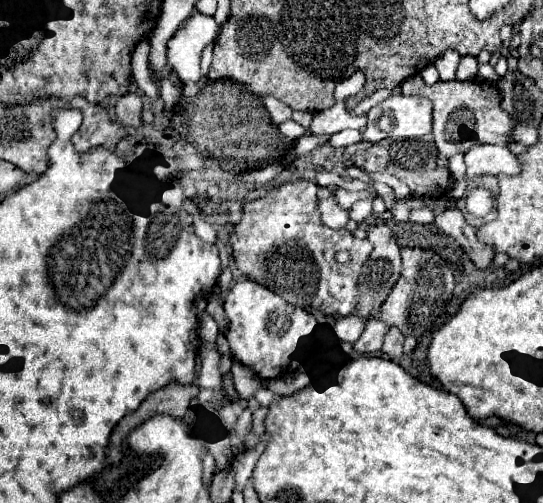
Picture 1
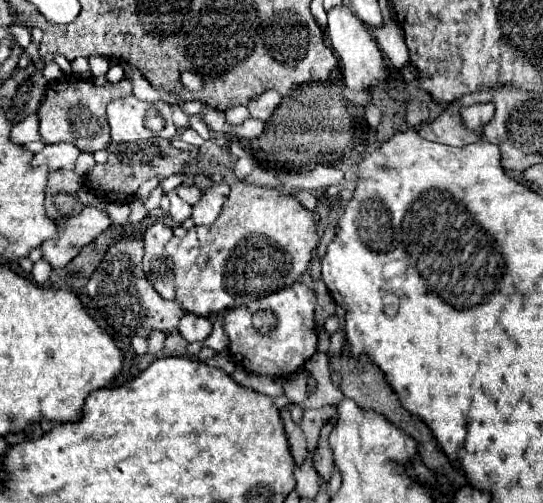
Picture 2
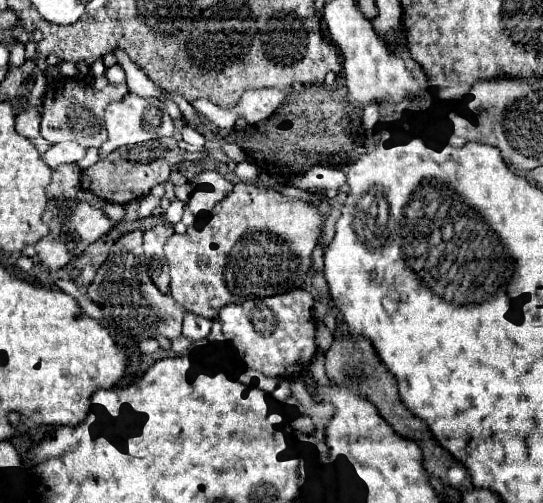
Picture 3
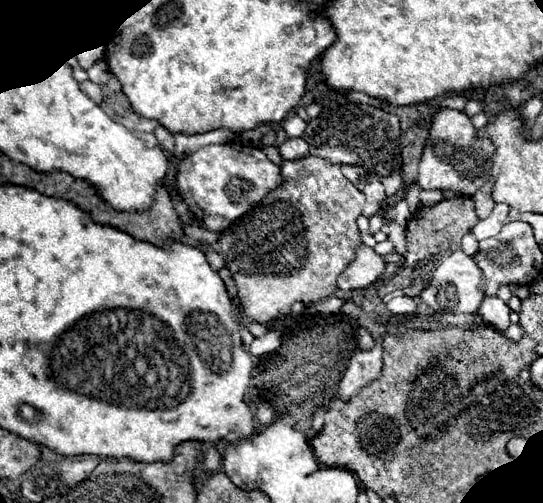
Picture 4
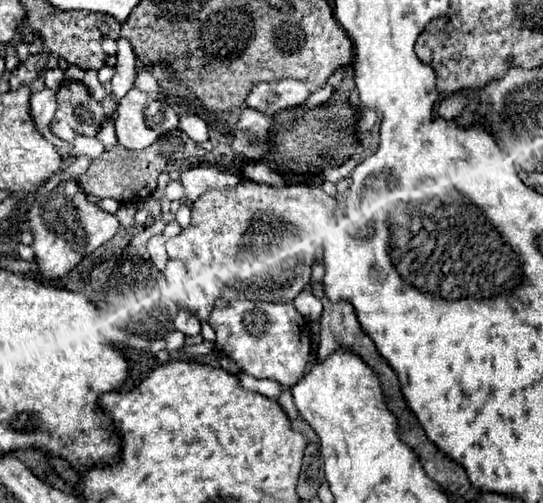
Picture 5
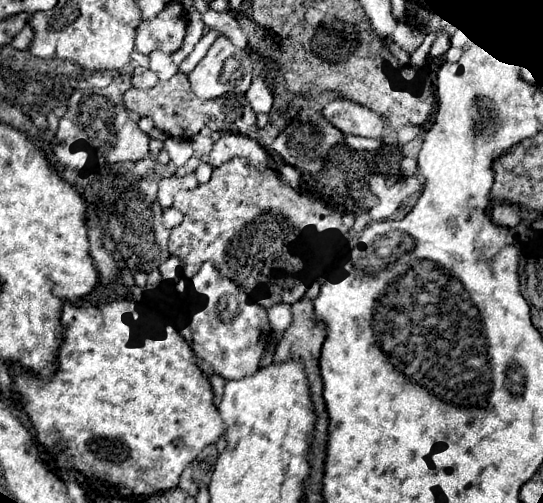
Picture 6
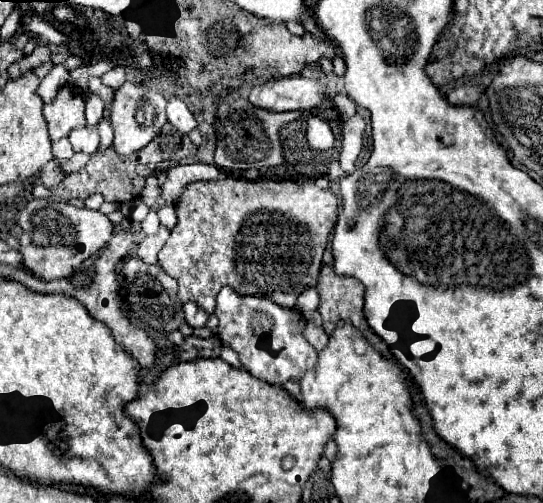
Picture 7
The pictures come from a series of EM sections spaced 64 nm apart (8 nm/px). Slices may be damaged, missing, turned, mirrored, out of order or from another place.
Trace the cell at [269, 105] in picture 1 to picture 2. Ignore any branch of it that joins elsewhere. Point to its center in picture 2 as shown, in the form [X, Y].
[260, 109]

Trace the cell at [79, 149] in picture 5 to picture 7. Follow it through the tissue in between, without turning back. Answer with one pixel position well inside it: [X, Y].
[85, 139]

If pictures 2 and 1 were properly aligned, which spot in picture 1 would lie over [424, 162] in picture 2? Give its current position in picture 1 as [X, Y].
[118, 162]

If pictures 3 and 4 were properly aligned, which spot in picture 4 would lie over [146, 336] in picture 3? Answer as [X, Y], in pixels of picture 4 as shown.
[327, 112]

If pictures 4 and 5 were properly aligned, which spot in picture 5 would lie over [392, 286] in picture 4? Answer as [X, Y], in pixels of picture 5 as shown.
[195, 153]

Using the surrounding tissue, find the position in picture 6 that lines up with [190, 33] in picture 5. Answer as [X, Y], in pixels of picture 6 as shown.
[304, 21]

